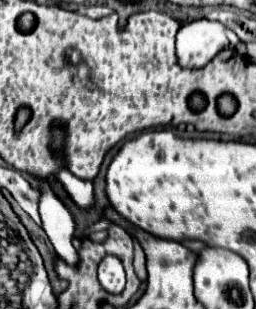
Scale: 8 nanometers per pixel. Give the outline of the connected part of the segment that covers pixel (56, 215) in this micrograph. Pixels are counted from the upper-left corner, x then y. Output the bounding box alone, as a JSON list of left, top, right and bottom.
[32,175,78,263]

